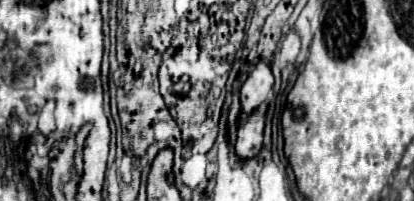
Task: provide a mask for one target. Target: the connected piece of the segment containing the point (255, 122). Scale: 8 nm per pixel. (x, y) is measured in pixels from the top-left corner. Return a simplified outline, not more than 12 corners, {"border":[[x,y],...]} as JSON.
{"border":[[259,110],[239,126],[235,152],[239,158],[259,154],[265,116]]}

